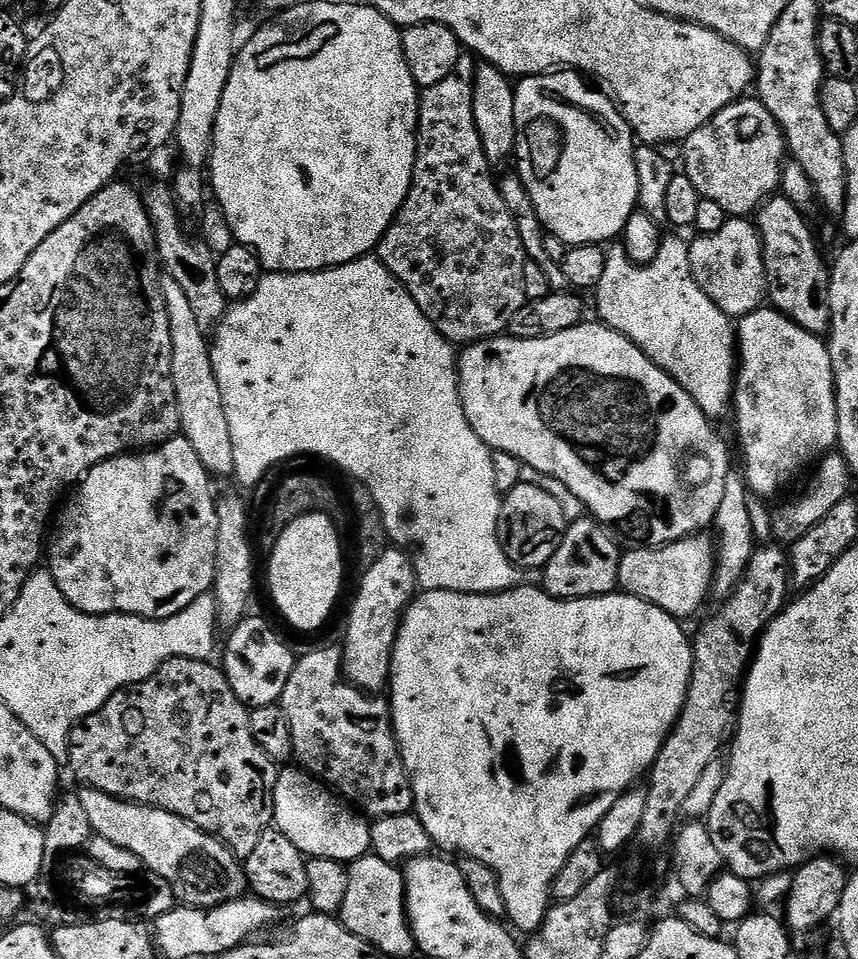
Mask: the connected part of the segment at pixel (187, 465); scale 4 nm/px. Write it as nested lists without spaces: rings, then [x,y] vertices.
[[[183,438],[168,440],[159,448],[140,450],[135,454],[125,454],[115,460],[107,460],[94,470],[84,475],[75,489],[76,501],[58,516],[60,529],[56,537],[51,537],[50,551],[46,556],[46,564],[50,569],[58,590],[80,612],[89,612],[91,616],[107,616],[109,612],[120,612],[123,616],[141,616],[147,620],[165,620],[190,606],[200,596],[207,596],[213,591],[216,583],[216,551],[218,550],[218,514],[216,513],[217,497],[212,496],[212,484],[208,472],[202,466],[198,454],[194,454],[194,446]]]

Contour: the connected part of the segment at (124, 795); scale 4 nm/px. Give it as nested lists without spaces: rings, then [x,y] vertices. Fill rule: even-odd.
[[[170,658],[149,680],[143,680],[140,684],[131,684],[129,688],[118,690],[102,706],[76,725],[72,731],[72,739],[68,745],[68,760],[76,771],[76,776],[81,785],[97,788],[111,796],[117,796],[119,800],[128,800],[131,804],[145,804],[151,808],[161,808],[170,814],[178,814],[183,820],[188,820],[195,828],[201,828],[211,836],[216,836],[240,859],[242,862],[250,858],[254,846],[258,846],[258,838],[262,838],[264,832],[273,827],[273,816],[275,814],[275,784],[277,780],[278,765],[271,760],[254,742],[254,730],[250,730],[250,709],[234,694],[230,682],[226,678],[223,667],[212,665],[208,660],[195,660],[194,658]]]

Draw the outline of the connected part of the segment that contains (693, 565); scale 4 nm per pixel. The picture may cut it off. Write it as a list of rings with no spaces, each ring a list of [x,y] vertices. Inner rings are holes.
[[[697,534],[687,536],[684,540],[676,540],[672,544],[636,546],[633,549],[633,552],[625,551],[620,558],[619,587],[627,595],[648,600],[654,606],[666,610],[666,614],[677,618],[694,615],[703,606],[704,599],[709,599],[712,579],[716,573],[716,545],[711,535],[708,537],[708,534]]]

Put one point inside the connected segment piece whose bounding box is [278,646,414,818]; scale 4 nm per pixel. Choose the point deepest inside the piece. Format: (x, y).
(343, 736)

